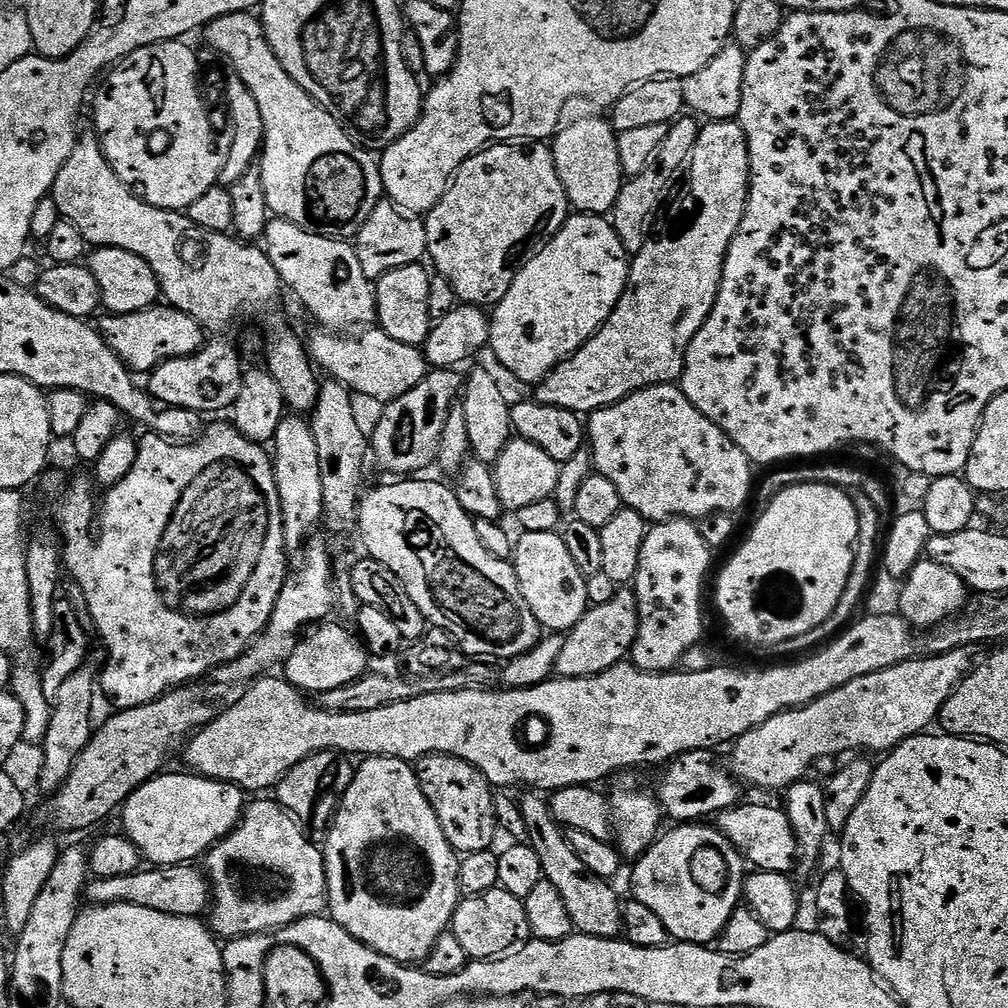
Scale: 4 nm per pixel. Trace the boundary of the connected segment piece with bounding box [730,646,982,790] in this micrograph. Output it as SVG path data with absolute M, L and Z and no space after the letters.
M979 647L955 648L943 652L941 656L925 655L925 660L913 658L901 664L890 666L881 672L866 674L854 678L848 684L836 688L830 694L820 696L812 704L803 708L792 708L788 712L779 712L774 718L762 722L757 728L742 734L731 745L732 764L730 771L741 785L752 788L781 788L787 790L799 780L809 775L808 767L819 756L836 756L839 752L848 752L851 748L865 748L868 752L887 754L912 736L927 733L931 724L937 723L942 706L951 698L953 690L976 669L982 652Z

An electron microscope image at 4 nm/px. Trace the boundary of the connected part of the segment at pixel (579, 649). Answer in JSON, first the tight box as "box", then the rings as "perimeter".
{"box":[555,587,640,680],"perimeter":[[[621,587],[610,602],[593,604],[572,631],[564,636],[562,654],[558,656],[555,675],[573,680],[583,676],[597,676],[610,670],[615,664],[625,663],[626,657],[636,645],[636,635],[640,625],[638,602],[631,587]]]}

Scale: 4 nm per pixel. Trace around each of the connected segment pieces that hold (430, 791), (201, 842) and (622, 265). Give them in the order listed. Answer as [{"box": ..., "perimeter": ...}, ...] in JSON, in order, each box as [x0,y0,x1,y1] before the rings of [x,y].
[{"box":[414,754,498,854],"perimeter":[[[435,754],[423,756],[421,760],[415,761],[414,767],[418,782],[422,786],[422,794],[426,794],[426,798],[430,802],[430,806],[434,810],[434,814],[438,818],[438,822],[442,826],[442,830],[453,850],[458,854],[489,851],[493,847],[492,843],[496,840],[496,834],[498,835],[496,816],[498,804],[496,800],[492,801],[494,788],[493,785],[489,784],[487,778],[474,766],[470,766],[470,762],[453,756],[438,756]]]},{"box":[122,771,246,868],"perimeter":[[[187,771],[167,772],[152,777],[141,788],[131,792],[122,805],[123,835],[128,837],[128,841],[140,851],[141,857],[149,865],[161,868],[192,864],[199,856],[201,859],[219,840],[226,838],[239,826],[246,807],[246,793],[237,784],[224,784],[220,780],[209,780],[207,776],[189,774]]]},{"box":[490,214,630,386],"perimeter":[[[587,214],[569,215],[568,221],[535,254],[520,265],[510,290],[490,316],[490,352],[516,380],[535,386],[563,360],[574,355],[610,318],[628,287],[630,253],[622,246],[611,219]]]}]

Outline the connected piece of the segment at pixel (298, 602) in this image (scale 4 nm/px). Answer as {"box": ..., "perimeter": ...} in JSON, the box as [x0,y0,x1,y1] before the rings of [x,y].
{"box":[218,540,334,684],"perimeter":[[[315,540],[303,549],[304,565],[301,566],[300,572],[293,571],[285,580],[270,622],[237,660],[219,669],[218,676],[222,679],[229,680],[232,684],[238,683],[239,680],[252,682],[271,673],[268,672],[271,668],[279,669],[296,649],[297,639],[305,631],[304,624],[319,625],[327,617],[324,615],[334,608],[334,560],[328,557],[323,542]]]}

